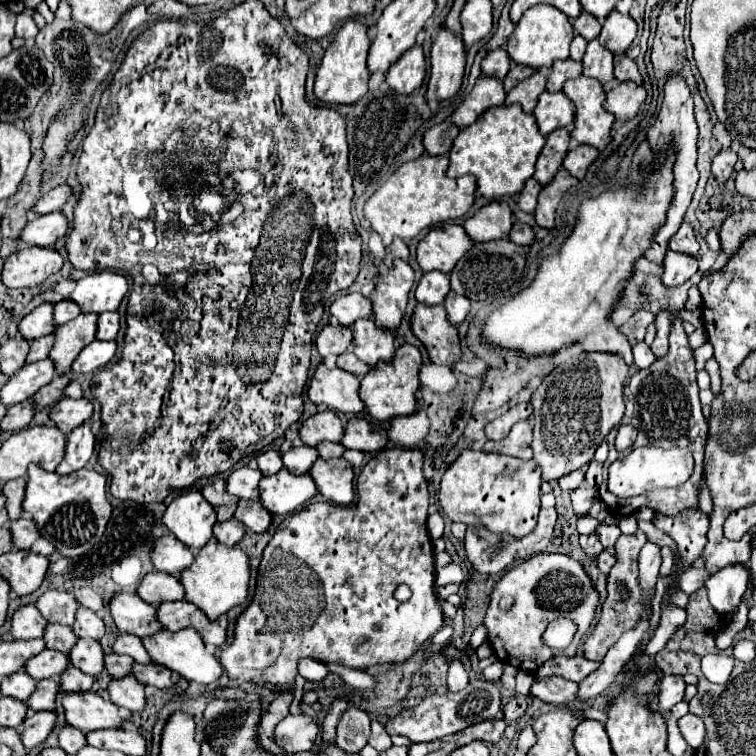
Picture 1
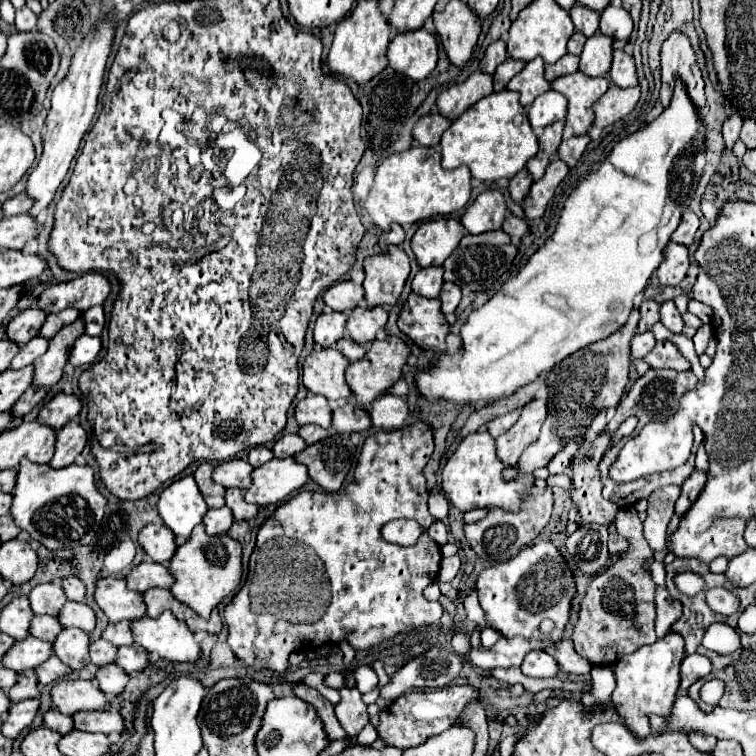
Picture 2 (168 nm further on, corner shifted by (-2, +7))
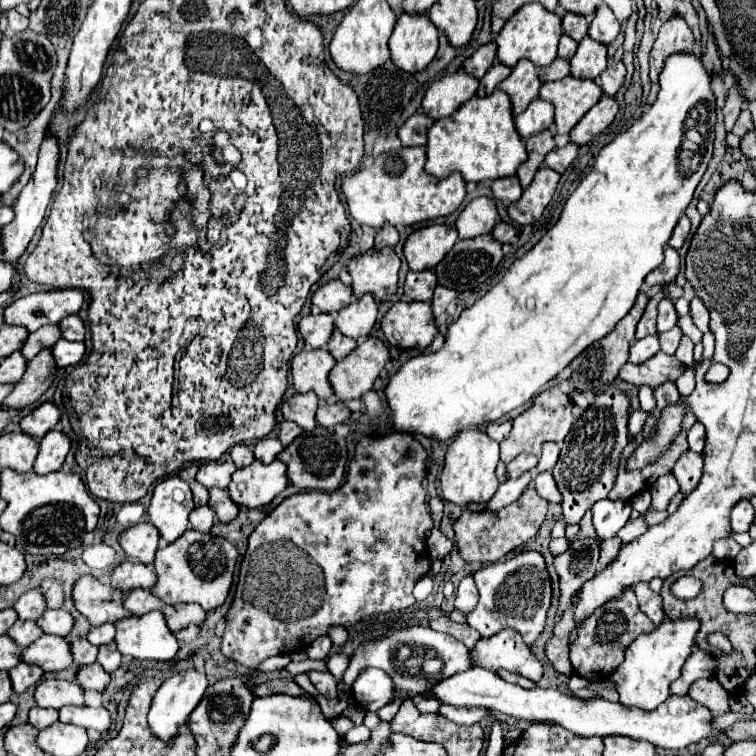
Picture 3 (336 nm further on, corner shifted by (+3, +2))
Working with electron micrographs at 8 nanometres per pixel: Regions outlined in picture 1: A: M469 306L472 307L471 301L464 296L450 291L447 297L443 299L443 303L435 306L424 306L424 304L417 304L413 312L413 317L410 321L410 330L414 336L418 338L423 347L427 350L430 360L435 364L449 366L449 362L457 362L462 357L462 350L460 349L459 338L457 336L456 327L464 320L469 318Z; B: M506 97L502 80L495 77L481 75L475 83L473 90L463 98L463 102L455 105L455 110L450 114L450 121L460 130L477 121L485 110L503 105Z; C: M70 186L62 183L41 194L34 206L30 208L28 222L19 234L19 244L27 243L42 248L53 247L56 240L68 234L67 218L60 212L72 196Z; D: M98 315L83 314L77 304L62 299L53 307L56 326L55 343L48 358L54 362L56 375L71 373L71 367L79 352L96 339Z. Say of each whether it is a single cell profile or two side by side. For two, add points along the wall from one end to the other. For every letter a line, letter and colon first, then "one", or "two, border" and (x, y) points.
A: two, border (442, 304), (446, 318), (456, 326)
B: one
C: two, border (59, 211), (50, 211), (46, 214), (31, 216)
D: two, border (80, 313), (68, 321), (56, 327)

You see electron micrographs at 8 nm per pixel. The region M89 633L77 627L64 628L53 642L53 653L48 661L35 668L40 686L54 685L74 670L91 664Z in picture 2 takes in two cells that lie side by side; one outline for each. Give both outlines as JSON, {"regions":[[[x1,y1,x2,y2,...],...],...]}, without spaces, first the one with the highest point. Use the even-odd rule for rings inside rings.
{"regions":[[[77,627,64,628,53,642,53,653,65,665,80,670,91,664,89,633]],[[51,655,48,661,45,661,40,667,35,668,40,686,54,685,58,680,67,677,73,673,72,667,65,665,56,655]]]}

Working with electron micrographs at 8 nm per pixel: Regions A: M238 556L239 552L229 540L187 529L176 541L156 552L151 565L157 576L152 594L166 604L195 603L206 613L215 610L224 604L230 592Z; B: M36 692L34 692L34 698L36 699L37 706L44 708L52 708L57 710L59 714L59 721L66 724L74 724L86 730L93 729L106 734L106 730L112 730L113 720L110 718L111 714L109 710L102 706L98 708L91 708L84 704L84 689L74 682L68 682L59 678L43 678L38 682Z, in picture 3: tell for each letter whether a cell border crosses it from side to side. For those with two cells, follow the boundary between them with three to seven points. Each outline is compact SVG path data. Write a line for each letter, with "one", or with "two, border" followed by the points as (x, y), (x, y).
A: one
B: two, border (85, 705), (69, 704), (57, 710)

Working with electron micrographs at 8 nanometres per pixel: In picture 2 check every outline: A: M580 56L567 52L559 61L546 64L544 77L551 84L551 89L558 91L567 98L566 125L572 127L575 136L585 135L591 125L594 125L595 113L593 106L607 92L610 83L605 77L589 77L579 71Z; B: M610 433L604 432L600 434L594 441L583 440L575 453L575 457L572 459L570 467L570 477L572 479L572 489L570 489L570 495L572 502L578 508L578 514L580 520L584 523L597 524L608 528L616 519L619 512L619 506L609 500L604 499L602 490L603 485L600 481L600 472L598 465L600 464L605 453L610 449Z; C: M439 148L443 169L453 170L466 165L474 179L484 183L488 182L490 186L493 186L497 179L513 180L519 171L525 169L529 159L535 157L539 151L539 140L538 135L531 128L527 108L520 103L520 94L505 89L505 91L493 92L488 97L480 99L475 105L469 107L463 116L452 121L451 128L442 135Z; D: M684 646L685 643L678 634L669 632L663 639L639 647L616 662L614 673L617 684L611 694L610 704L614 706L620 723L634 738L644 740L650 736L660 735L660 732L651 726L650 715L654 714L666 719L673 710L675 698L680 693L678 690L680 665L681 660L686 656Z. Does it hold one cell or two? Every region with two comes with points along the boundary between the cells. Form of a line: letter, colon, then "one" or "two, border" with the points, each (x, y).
A: two, border (578, 70), (569, 74), (563, 74), (549, 83)
B: one
C: one
D: one

